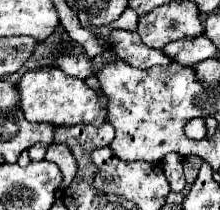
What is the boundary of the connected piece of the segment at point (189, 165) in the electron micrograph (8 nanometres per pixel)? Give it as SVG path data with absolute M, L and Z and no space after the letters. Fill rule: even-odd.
M188 156L188 158L184 158L184 176L186 176L184 194L190 190L194 178L198 176L198 166L200 166L200 158L198 158L198 156Z

